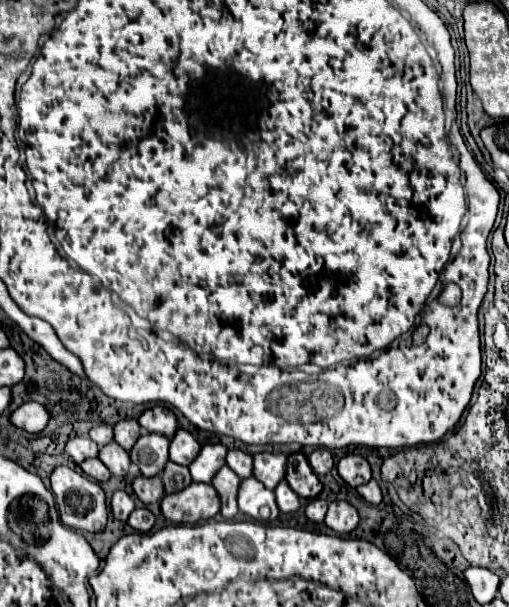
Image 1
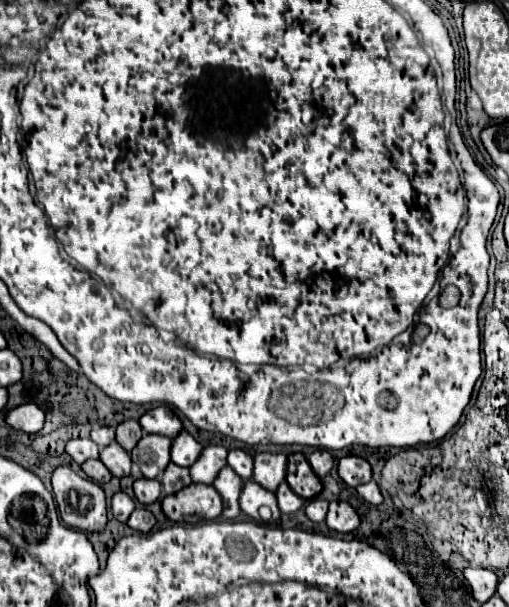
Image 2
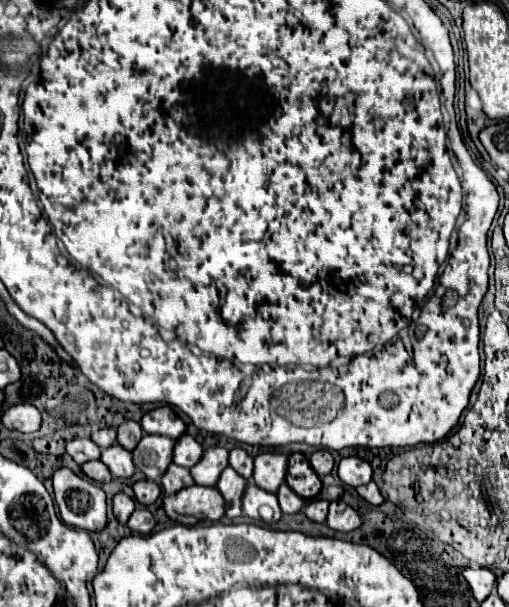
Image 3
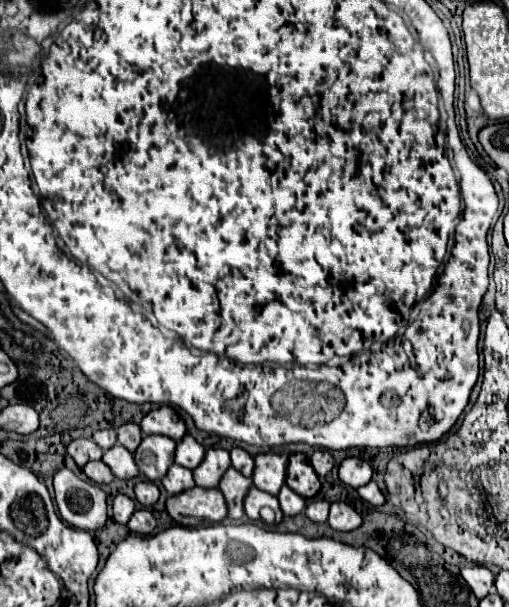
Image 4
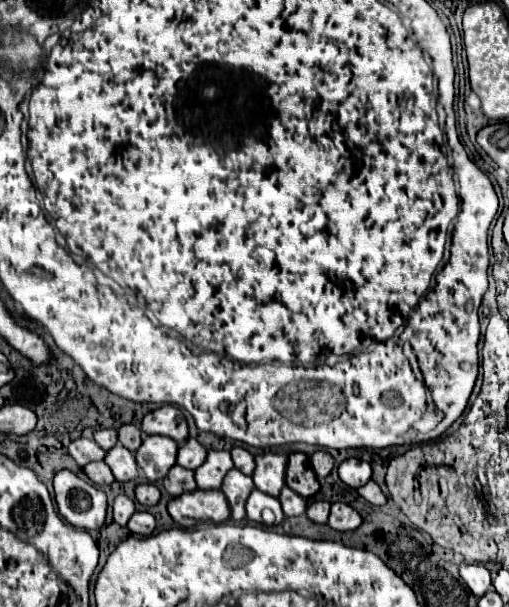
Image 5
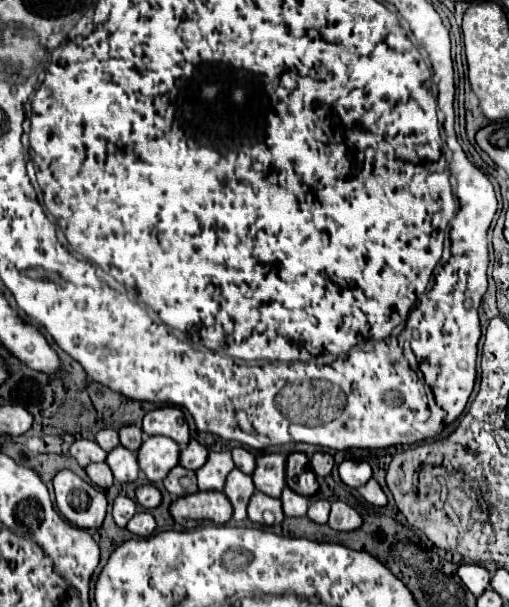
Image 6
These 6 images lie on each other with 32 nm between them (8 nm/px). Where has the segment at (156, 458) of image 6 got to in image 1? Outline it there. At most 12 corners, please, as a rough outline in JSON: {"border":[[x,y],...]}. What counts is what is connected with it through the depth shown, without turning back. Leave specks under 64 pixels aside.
{"border":[[142,434],[130,458],[144,476],[168,462],[164,434]]}

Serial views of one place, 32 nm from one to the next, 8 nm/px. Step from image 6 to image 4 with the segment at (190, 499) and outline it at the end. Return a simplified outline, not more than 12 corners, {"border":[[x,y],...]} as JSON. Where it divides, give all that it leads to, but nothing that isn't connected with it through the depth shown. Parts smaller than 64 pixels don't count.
{"border":[[194,486],[166,500],[182,526],[220,522],[226,502],[218,488]]}

